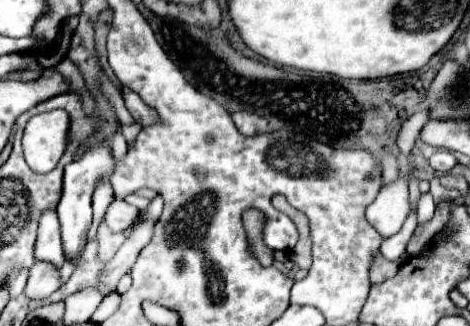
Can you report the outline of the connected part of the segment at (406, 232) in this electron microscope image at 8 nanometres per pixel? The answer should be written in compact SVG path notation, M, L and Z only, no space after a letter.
M411 209L401 230L394 236L383 241L380 252L385 257L390 257L391 261L400 259L406 251L407 244L410 241L417 224L417 211L416 209Z

